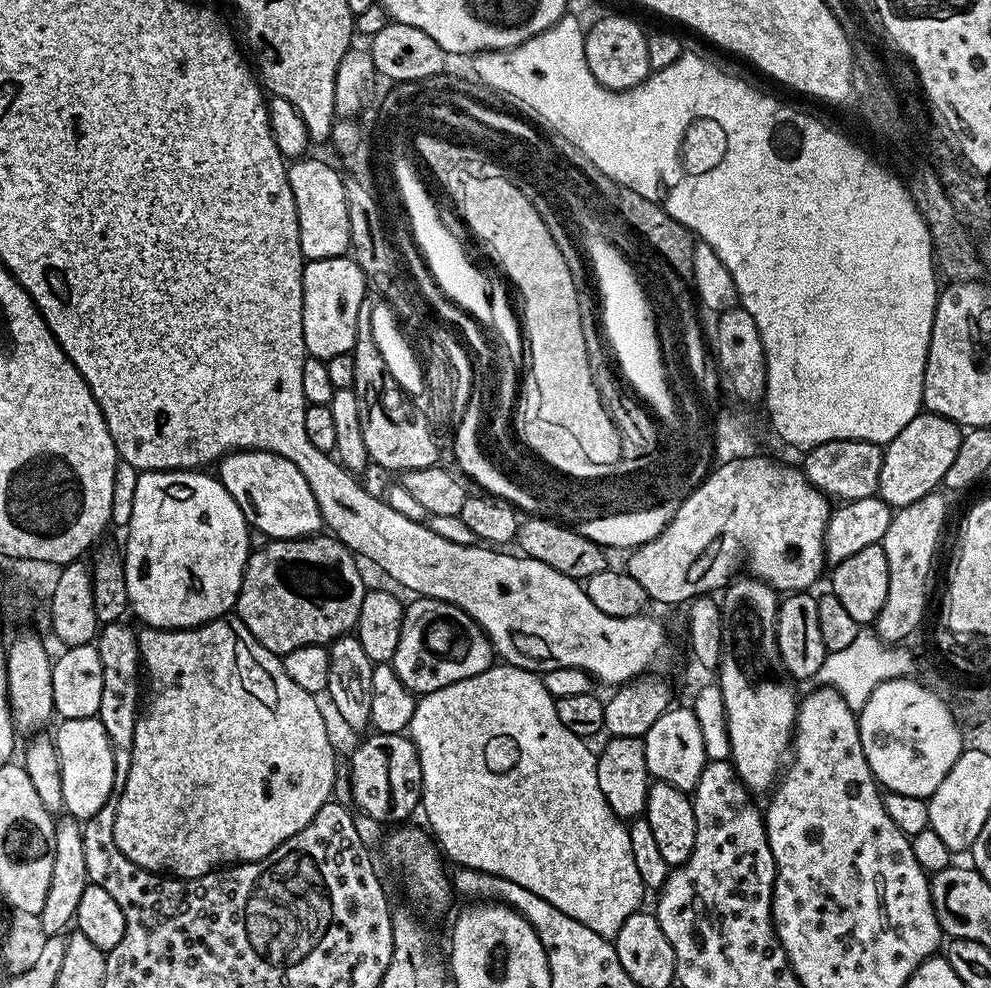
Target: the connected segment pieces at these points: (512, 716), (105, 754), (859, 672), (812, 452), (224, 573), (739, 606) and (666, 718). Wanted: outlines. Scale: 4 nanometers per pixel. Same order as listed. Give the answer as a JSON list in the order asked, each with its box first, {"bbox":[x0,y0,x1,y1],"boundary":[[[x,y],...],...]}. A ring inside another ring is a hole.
[{"bbox":[407,662,646,938],"boundary":[[[503,662],[493,663],[492,667],[482,674],[462,678],[450,686],[442,686],[442,690],[423,693],[416,701],[412,721],[407,727],[418,750],[418,758],[422,762],[424,787],[422,813],[424,812],[425,818],[428,819],[427,827],[441,853],[451,863],[453,860],[453,865],[510,878],[510,882],[518,882],[518,886],[526,886],[526,890],[538,894],[538,898],[546,898],[550,906],[558,906],[562,914],[578,918],[578,922],[582,922],[582,926],[590,926],[594,934],[615,938],[618,930],[622,930],[622,922],[626,922],[626,918],[630,918],[630,914],[634,914],[641,907],[640,899],[646,895],[646,889],[642,878],[638,878],[634,850],[630,850],[628,824],[621,817],[616,816],[614,810],[610,810],[606,798],[602,798],[602,789],[598,786],[597,753],[588,749],[589,741],[585,737],[570,734],[570,730],[562,726],[562,721],[558,718],[556,701],[557,699],[548,692],[543,679],[537,673]]]},{"bbox":[54,716,114,822],"boundary":[[[96,716],[61,719],[54,731],[62,766],[62,798],[67,815],[83,822],[90,819],[114,796],[114,754],[106,730]]]},{"bbox":[816,628,918,712],"boundary":[[[862,628],[845,650],[829,652],[824,657],[816,678],[821,685],[838,689],[852,711],[858,712],[881,682],[895,679],[915,679],[918,674],[916,673],[918,664],[915,660],[917,660],[915,653],[912,653],[907,645],[885,644],[875,631]]]},{"bbox":[802,440,884,502],"boundary":[[[831,440],[807,449],[802,471],[819,492],[836,502],[870,498],[880,490],[884,448],[869,440]]]},{"bbox":[122,470,250,630],"boundary":[[[177,470],[174,472],[140,472],[136,485],[132,488],[132,513],[128,516],[128,541],[122,547],[124,562],[124,577],[128,591],[128,603],[131,615],[137,616],[141,625],[150,628],[167,628],[169,630],[183,630],[185,628],[199,628],[210,620],[231,613],[236,603],[236,596],[240,593],[244,568],[248,565],[250,555],[250,525],[244,511],[230,498],[226,486],[215,475],[207,476],[204,470]]]},{"bbox":[718,579,798,794],"boundary":[[[733,579],[722,592],[718,685],[725,706],[730,763],[748,791],[759,794],[767,793],[781,775],[782,761],[789,751],[796,726],[798,695],[792,689],[793,681],[784,671],[776,642],[776,623],[780,613],[778,593],[763,580],[740,579]]]},{"bbox":[642,706,709,794],"boundary":[[[673,706],[646,730],[642,737],[646,750],[646,766],[652,780],[661,780],[670,786],[678,786],[678,790],[691,794],[698,786],[698,778],[702,778],[702,770],[709,759],[703,746],[702,729],[698,724],[691,707]]]}]

